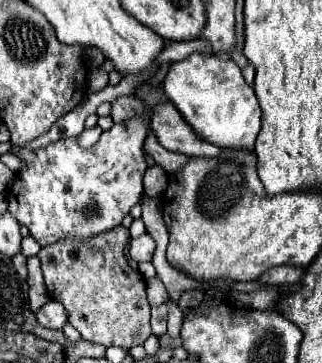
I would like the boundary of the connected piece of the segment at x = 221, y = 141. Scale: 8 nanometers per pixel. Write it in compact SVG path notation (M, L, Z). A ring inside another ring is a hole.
M191 53L187 59L171 63L163 91L203 141L231 149L253 149L261 129L259 101L253 87L245 83L237 63L229 57Z

